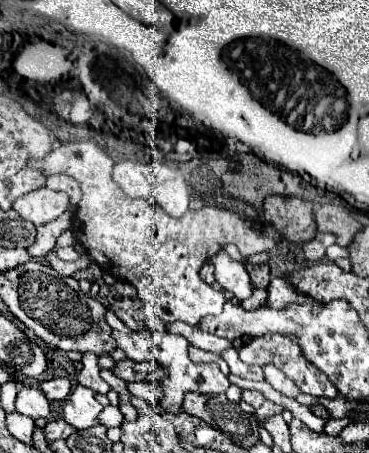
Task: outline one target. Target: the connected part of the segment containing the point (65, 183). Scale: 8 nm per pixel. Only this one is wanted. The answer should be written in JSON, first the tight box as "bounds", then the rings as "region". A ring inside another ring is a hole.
{"bounds":[47,176,81,210],"region":[[[55,176],[55,178],[47,178],[47,186],[49,188],[55,188],[55,190],[67,192],[69,194],[69,200],[71,200],[71,210],[77,210],[77,202],[81,198],[81,192],[79,192],[77,182],[73,182],[67,176]]]}

